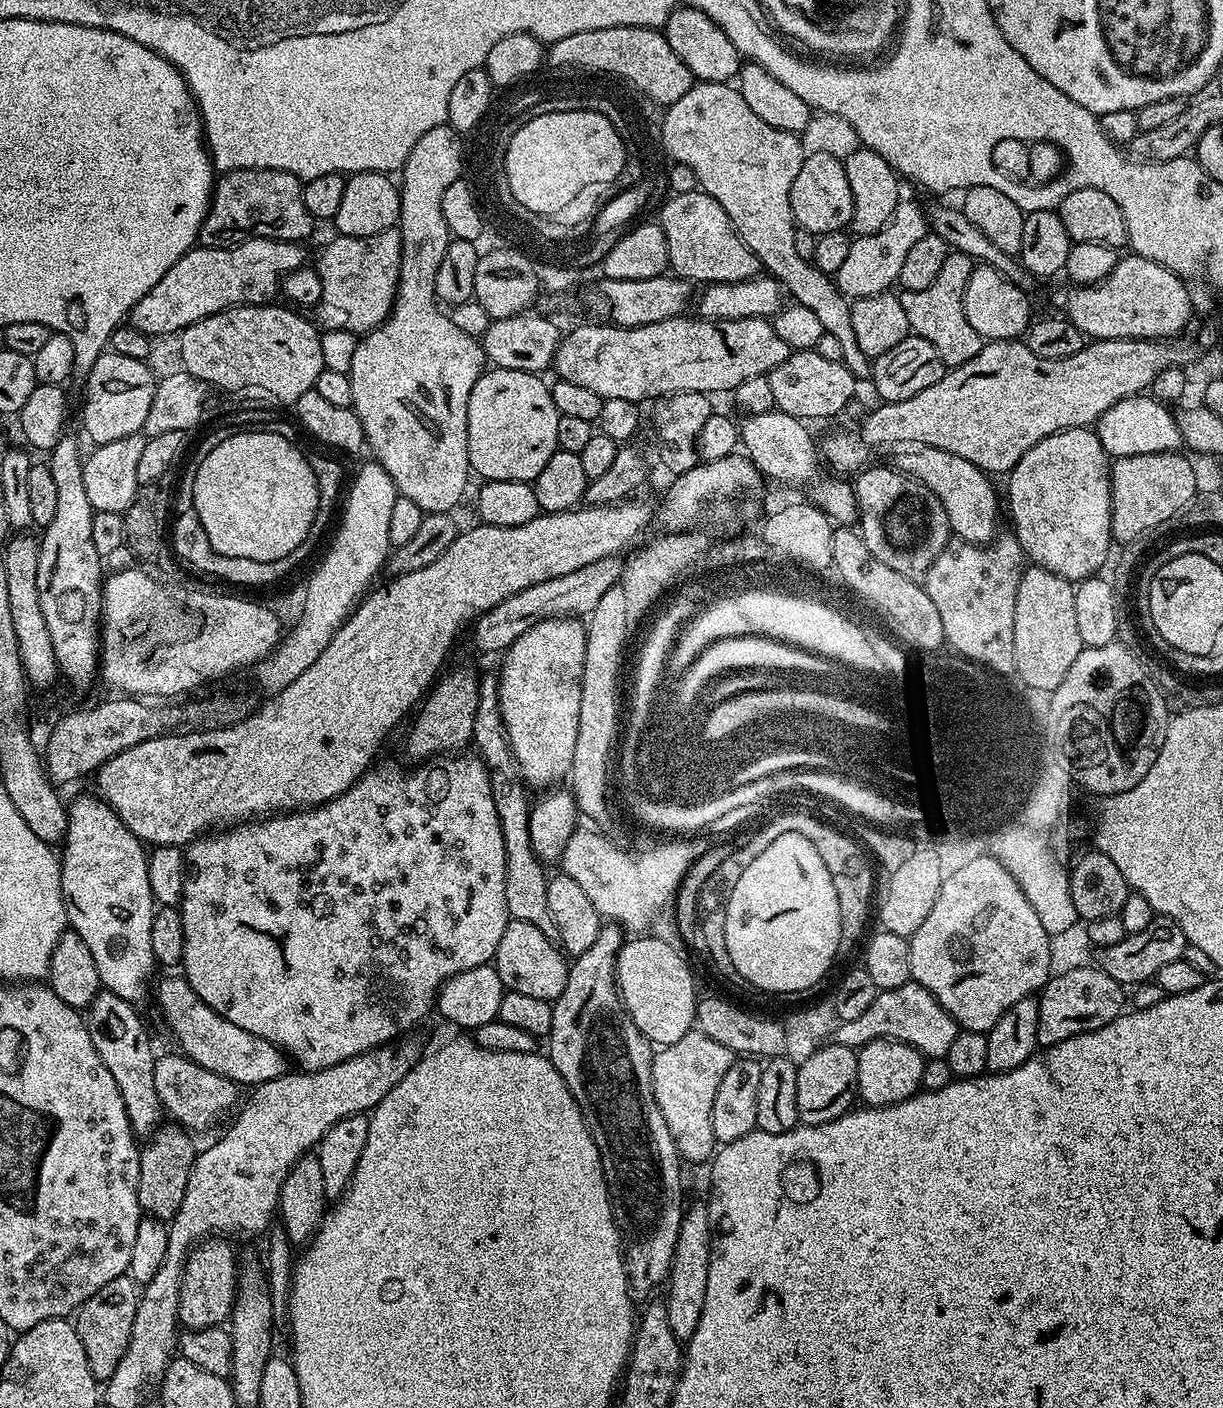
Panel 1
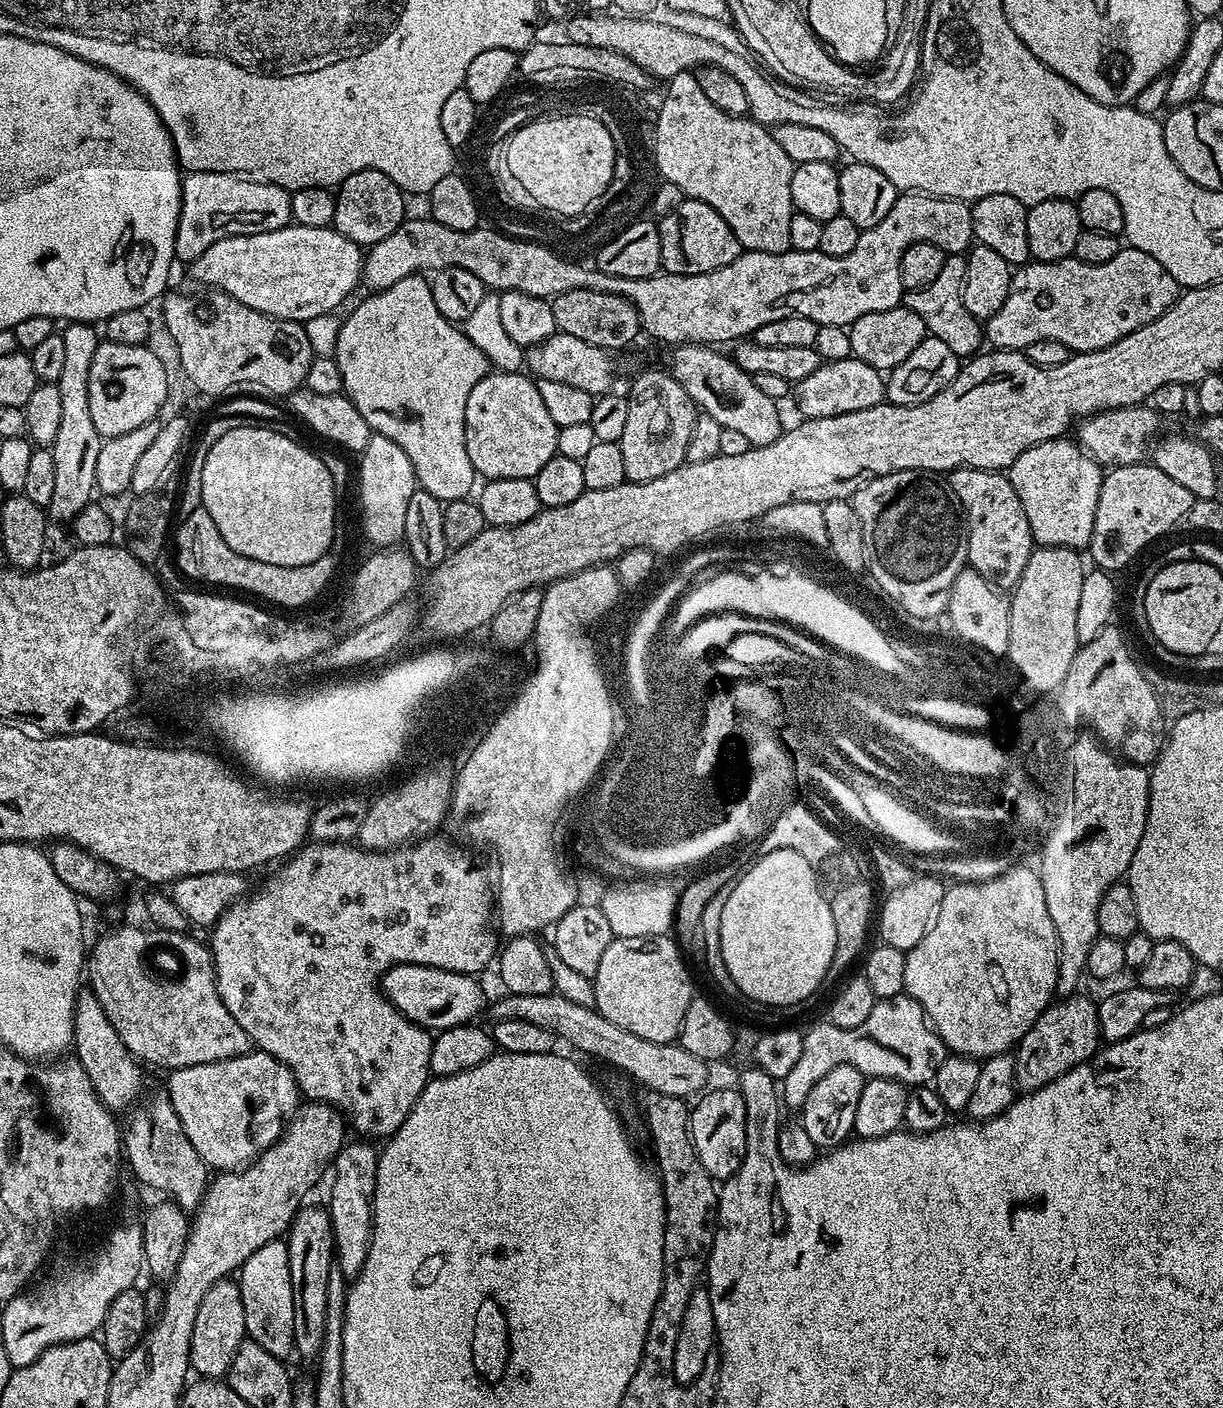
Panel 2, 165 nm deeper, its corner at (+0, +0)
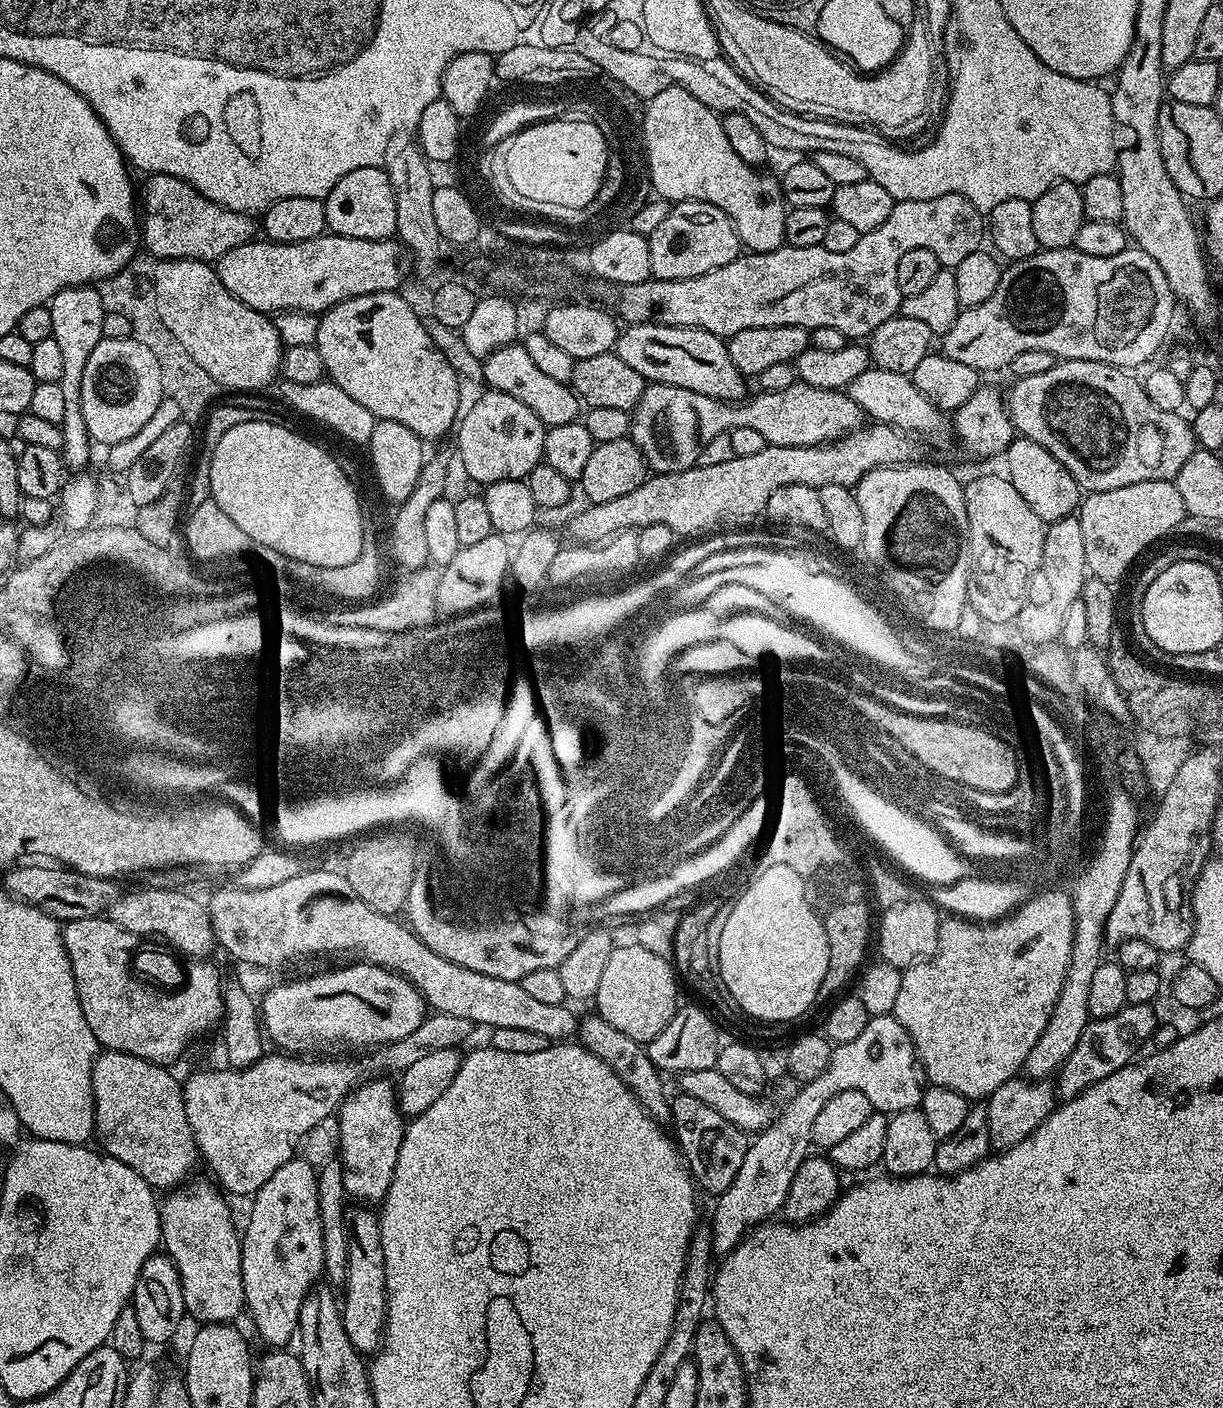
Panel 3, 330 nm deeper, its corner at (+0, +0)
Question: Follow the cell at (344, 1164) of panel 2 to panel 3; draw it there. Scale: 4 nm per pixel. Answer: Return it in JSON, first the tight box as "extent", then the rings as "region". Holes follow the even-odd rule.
{"extent":[342,1206,388,1354],"region":[[[352,1206],[346,1214],[348,1223],[348,1273],[342,1286],[342,1326],[346,1326],[346,1338],[361,1354],[375,1354],[384,1342],[384,1323],[388,1313],[386,1294],[386,1266],[382,1254],[380,1217],[371,1207]]]}

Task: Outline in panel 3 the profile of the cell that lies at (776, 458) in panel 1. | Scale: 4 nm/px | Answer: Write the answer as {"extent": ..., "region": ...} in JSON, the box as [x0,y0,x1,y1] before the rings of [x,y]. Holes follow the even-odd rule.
{"extent":[614,324,746,402],"region":[[[630,324],[621,331],[614,349],[618,358],[638,370],[645,382],[669,384],[694,390],[715,400],[739,402],[745,399],[746,378],[730,362],[727,343],[701,328],[671,328],[665,324]]]}

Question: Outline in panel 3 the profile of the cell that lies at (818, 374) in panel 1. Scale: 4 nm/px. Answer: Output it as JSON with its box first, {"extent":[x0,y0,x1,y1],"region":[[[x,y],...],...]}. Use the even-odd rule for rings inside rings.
{"extent":[846,366,949,440],"region":[[[870,366],[848,384],[846,391],[850,399],[864,411],[869,421],[888,424],[892,428],[899,428],[900,431],[909,434],[925,432],[932,440],[942,439],[947,432],[949,435],[949,417],[935,408],[926,398],[926,394],[918,390],[918,386],[914,386],[911,375]]]}

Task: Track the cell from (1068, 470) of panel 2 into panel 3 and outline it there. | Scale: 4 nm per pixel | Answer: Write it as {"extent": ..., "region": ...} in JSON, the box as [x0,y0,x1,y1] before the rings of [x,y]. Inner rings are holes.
{"extent":[1002,438,1082,522],"region":[[[1023,438],[1013,439],[1002,454],[1002,461],[1008,469],[1006,475],[1008,481],[1022,494],[1022,499],[1026,501],[1026,506],[1038,514],[1045,522],[1061,520],[1067,516],[1073,515],[1077,511],[1078,505],[1082,499],[1082,490],[1074,482],[1070,470],[1050,454],[1050,450],[1042,450],[1038,442],[1030,442]]]}

